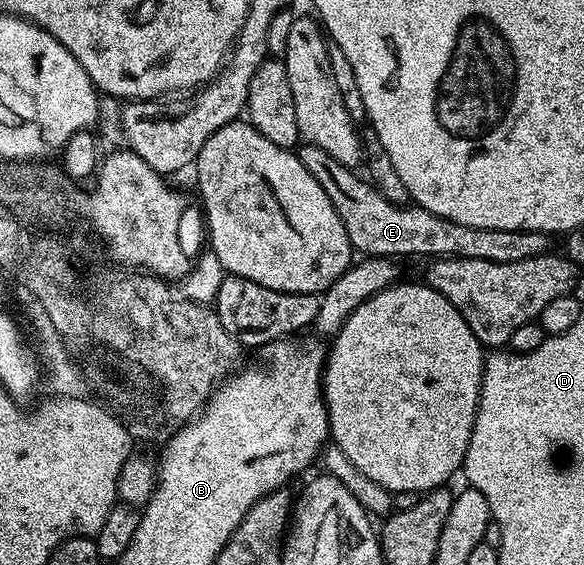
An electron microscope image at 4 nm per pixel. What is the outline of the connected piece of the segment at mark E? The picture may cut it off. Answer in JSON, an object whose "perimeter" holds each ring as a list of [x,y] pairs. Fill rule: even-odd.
{"perimeter":[[[310,144],[299,150],[300,162],[318,179],[322,191],[334,203],[334,211],[338,211],[338,219],[342,219],[342,227],[346,227],[346,235],[350,235],[350,243],[357,254],[370,257],[424,257],[423,259],[439,259],[441,257],[461,257],[462,259],[486,259],[490,263],[518,263],[522,259],[539,257],[549,252],[549,234],[538,231],[498,231],[482,227],[466,227],[466,223],[454,223],[450,219],[442,219],[442,215],[434,215],[430,211],[413,207],[411,204],[395,205],[390,203],[372,182],[356,174],[355,168],[338,163],[326,151]]]}

